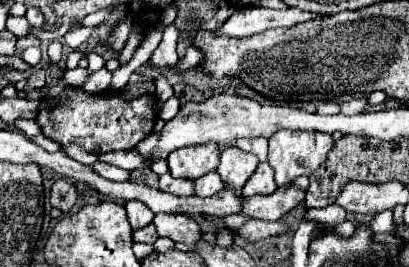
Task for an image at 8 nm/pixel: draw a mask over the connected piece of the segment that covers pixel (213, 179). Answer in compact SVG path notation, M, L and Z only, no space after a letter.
M207 173L207 175L203 175L203 177L199 177L197 181L195 181L195 191L197 191L197 195L199 197L211 197L211 195L215 195L215 193L219 193L221 189L225 189L227 187L227 183L219 177L219 173Z

